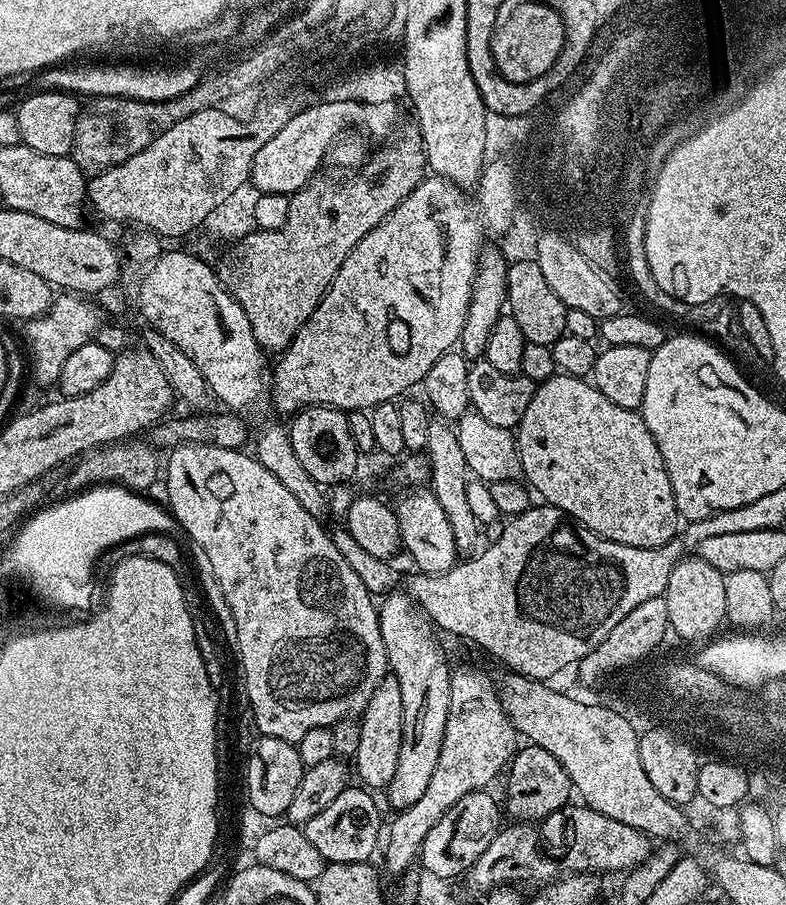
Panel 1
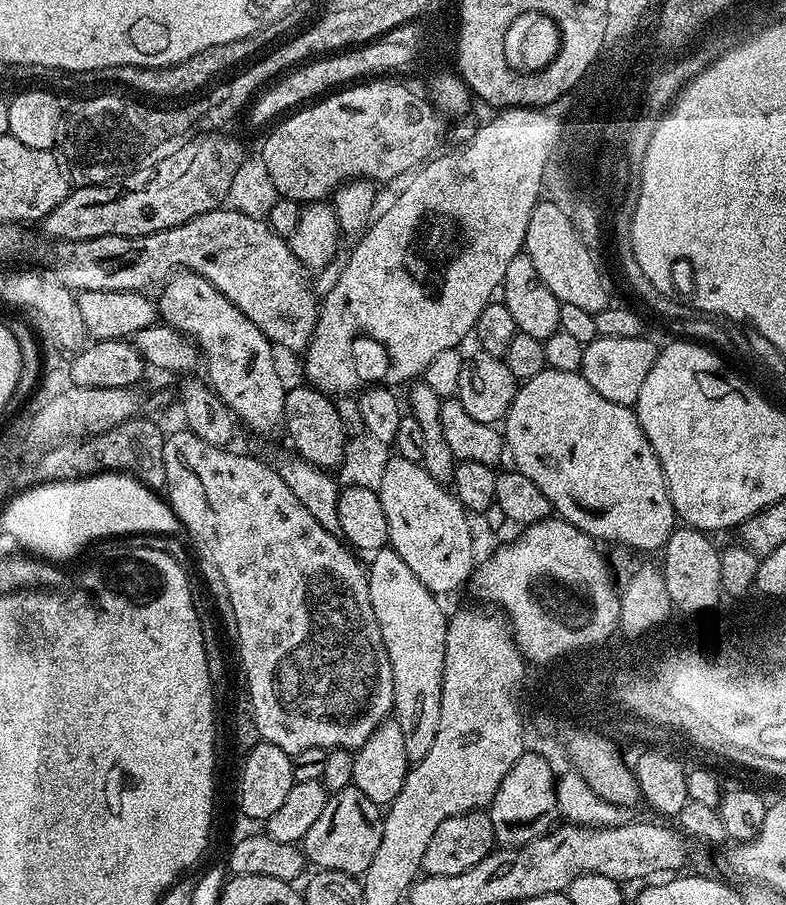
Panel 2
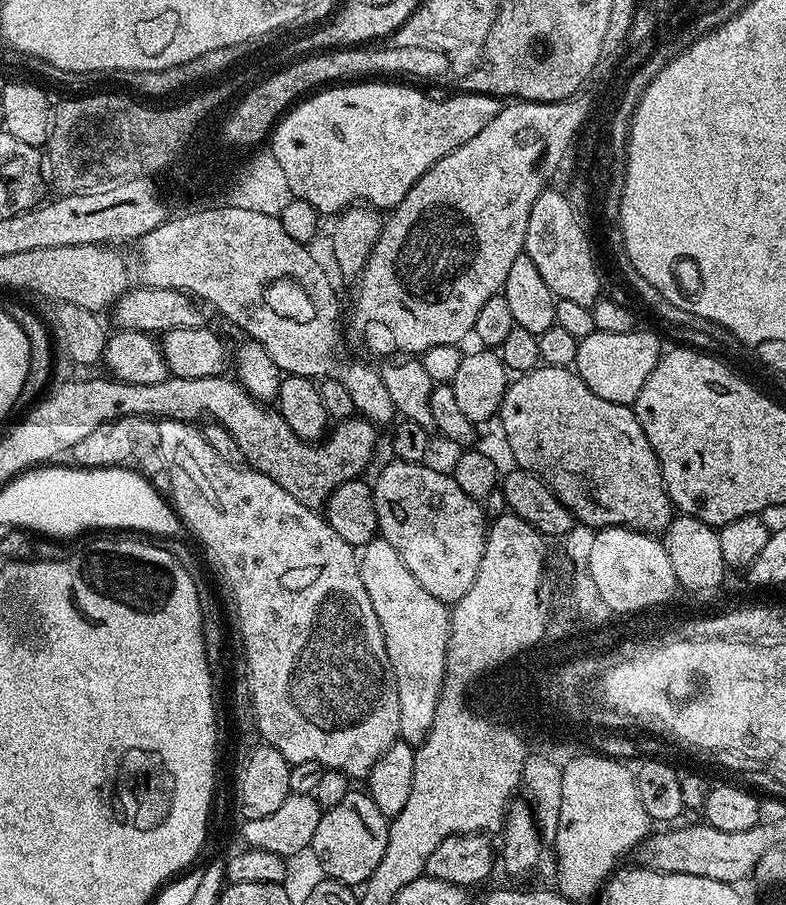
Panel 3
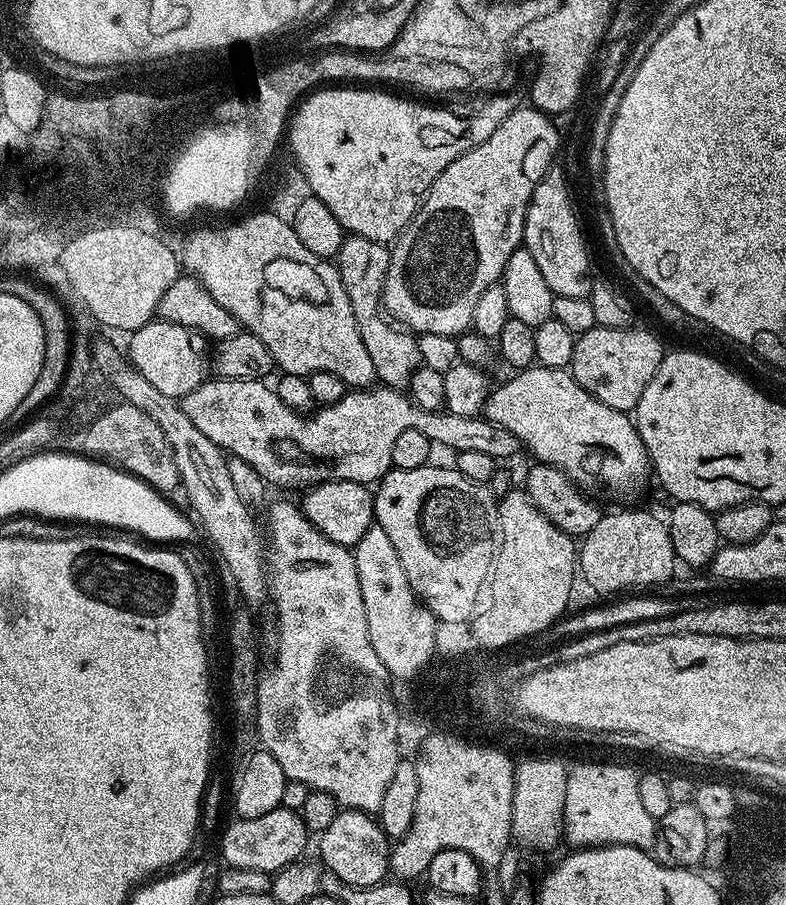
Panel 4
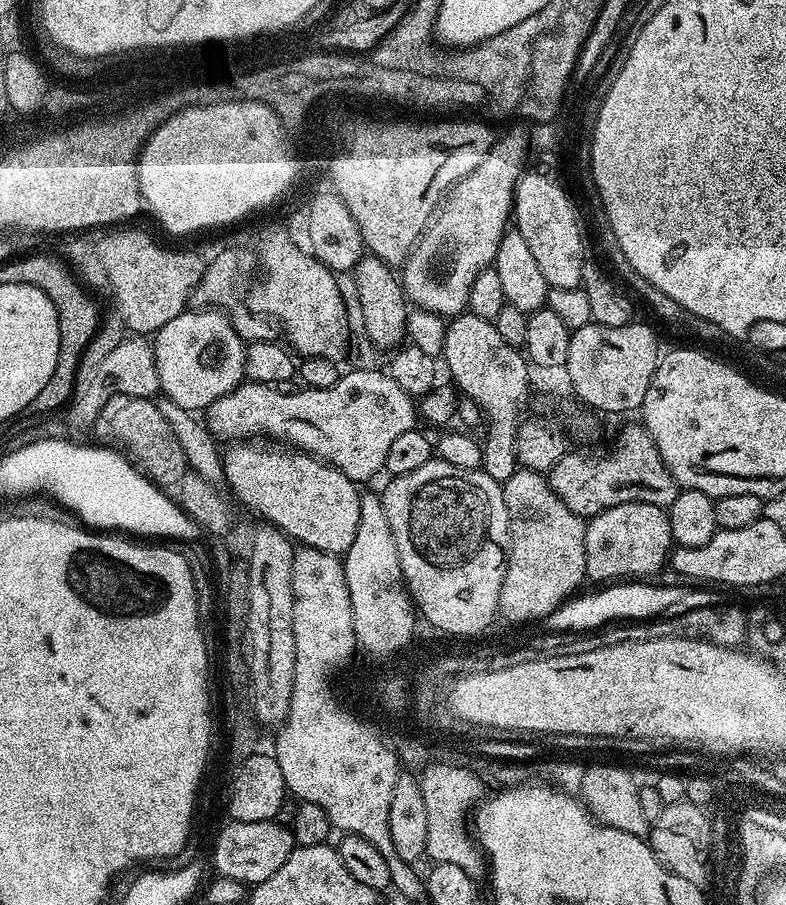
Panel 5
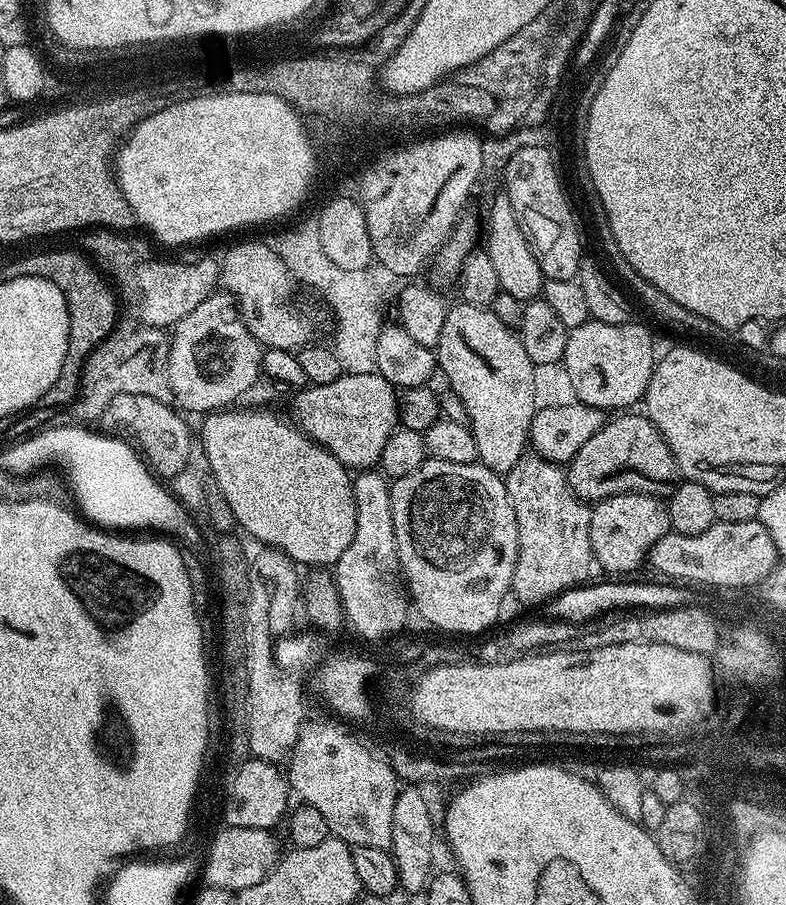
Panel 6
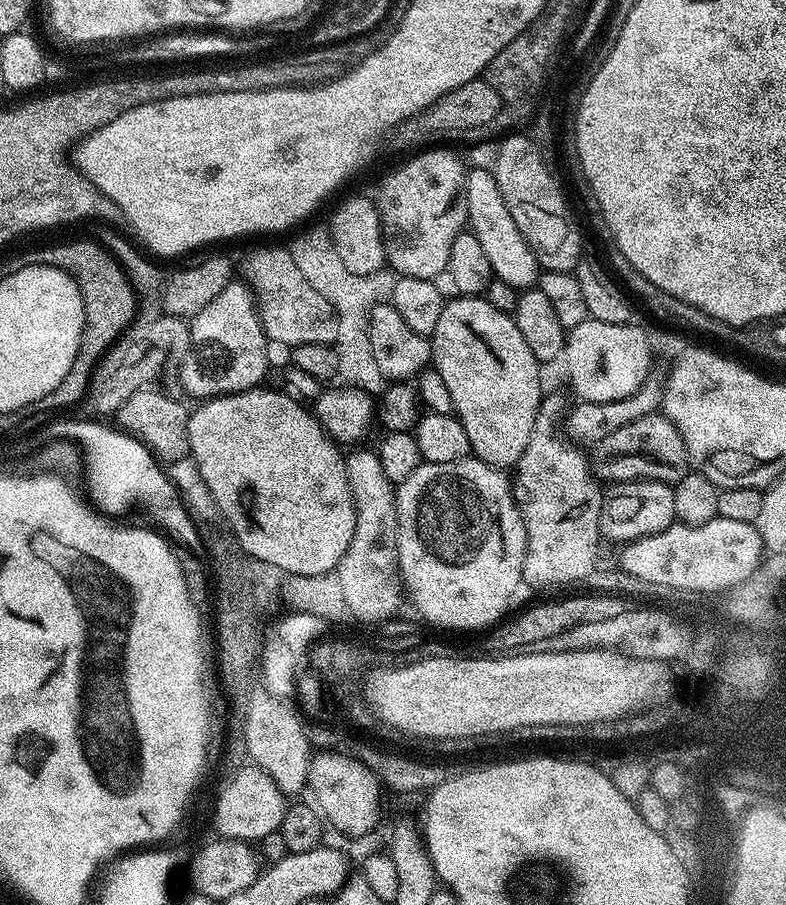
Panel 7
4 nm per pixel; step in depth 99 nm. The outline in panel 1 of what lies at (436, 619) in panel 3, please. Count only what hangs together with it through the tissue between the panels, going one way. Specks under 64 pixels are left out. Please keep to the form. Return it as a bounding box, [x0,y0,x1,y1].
[378,590,452,810]

